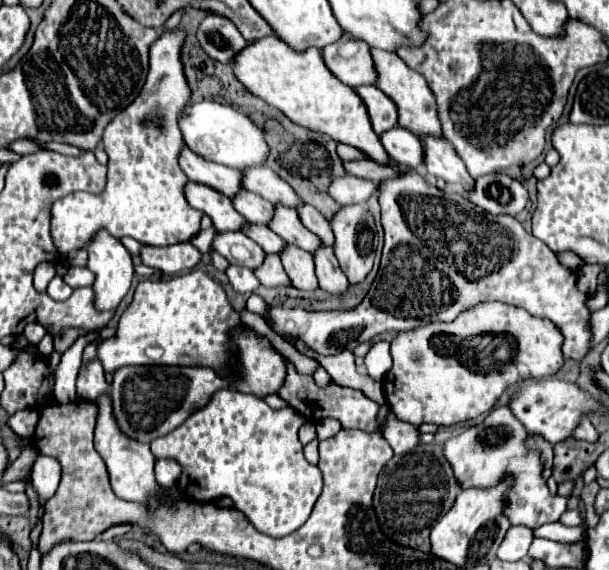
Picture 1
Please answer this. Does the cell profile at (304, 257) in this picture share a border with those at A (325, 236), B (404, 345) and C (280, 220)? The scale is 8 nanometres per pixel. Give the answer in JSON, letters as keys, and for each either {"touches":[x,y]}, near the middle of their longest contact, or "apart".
{"A":"apart","B":"apart","C":{"touches":[299,247]}}

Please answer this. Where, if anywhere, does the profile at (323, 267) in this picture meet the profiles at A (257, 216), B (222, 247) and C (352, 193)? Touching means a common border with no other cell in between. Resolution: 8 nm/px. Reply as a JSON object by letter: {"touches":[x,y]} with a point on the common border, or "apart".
{"A":"apart","B":"apart","C":"apart"}

